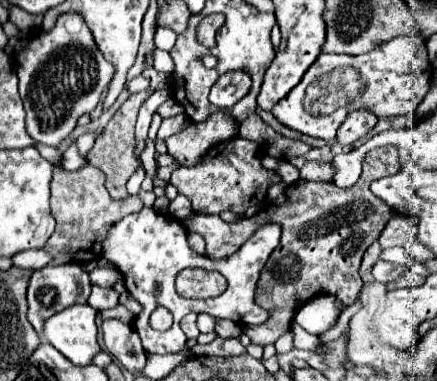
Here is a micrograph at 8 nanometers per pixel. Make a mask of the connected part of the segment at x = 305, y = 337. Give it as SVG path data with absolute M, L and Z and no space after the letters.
M292 321L292 327L290 327L290 333L294 335L294 347L296 349L314 351L318 347L318 337L310 335L308 331L302 331L302 327L298 327L298 323L294 323L294 321Z

